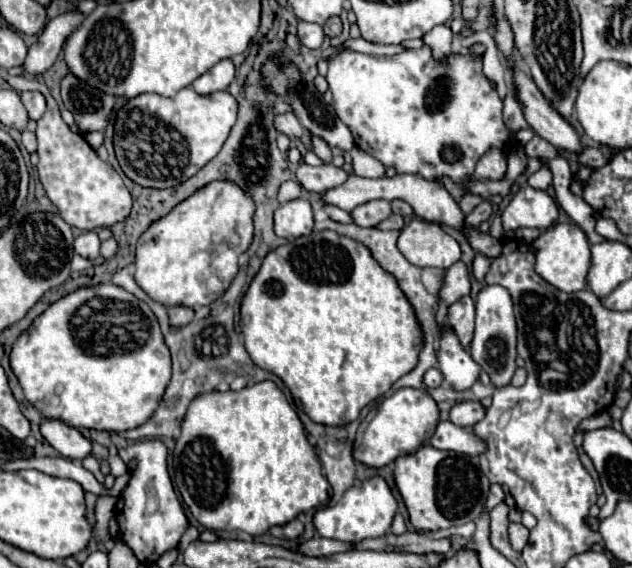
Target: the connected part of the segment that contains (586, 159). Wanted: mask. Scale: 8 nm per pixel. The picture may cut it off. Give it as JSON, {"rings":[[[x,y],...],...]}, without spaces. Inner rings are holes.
{"rings":[[[583,136],[583,144],[585,144],[585,148],[583,148],[581,154],[579,154],[579,166],[599,168],[599,166],[603,166],[603,164],[609,160],[609,156],[613,154],[611,148],[601,146],[601,144],[593,142],[593,140],[587,138],[587,136]]]}

